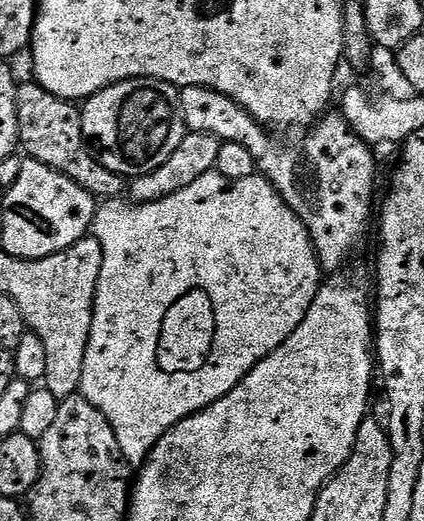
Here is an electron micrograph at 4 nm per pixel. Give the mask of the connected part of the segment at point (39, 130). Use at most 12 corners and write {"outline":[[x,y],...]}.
{"outline":[[17,88],[19,147],[98,201],[127,191],[85,142],[81,107]]}

